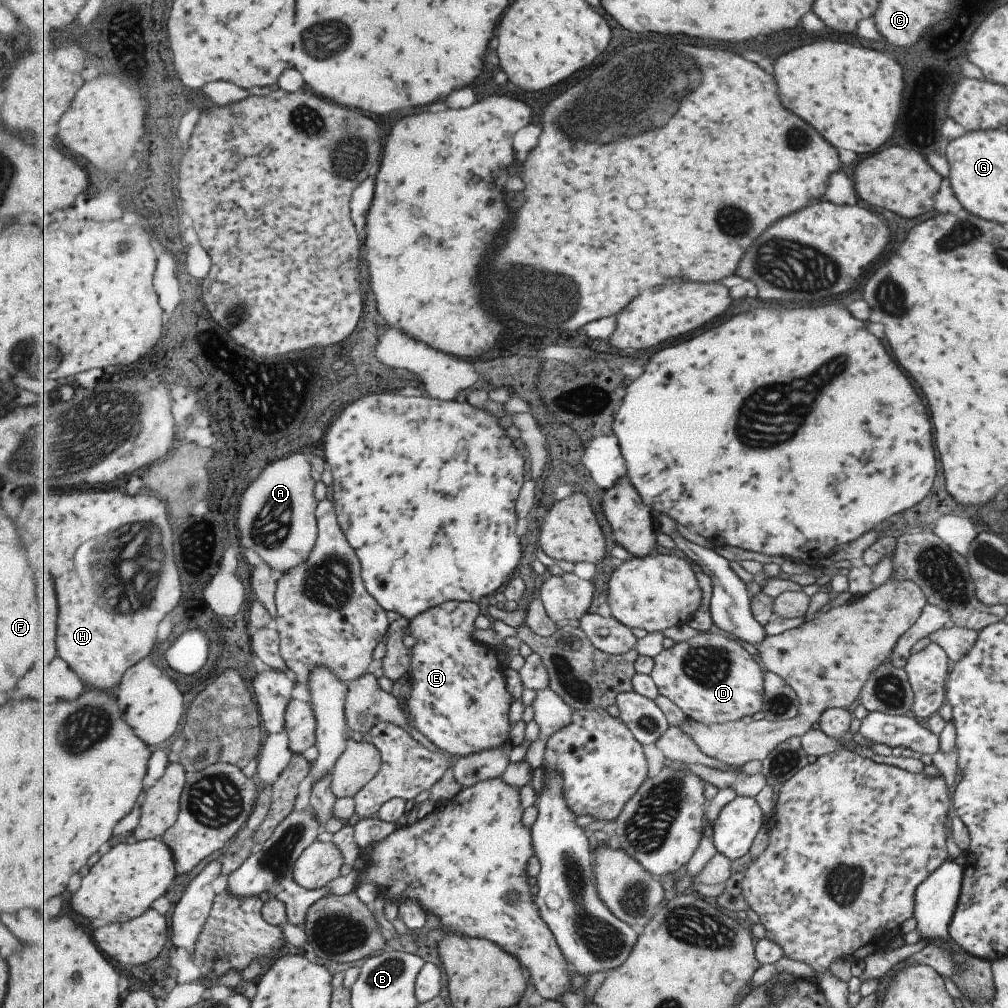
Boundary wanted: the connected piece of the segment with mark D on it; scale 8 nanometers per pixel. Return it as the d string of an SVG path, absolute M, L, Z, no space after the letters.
M703 631L686 641L674 644L654 658L656 665L651 676L657 684L661 694L674 702L693 721L699 721L708 725L722 725L736 723L745 716L757 714L764 710L765 696L765 676L764 668L755 662L755 658L747 652L747 648L731 640L723 634L713 634L713 632Z

